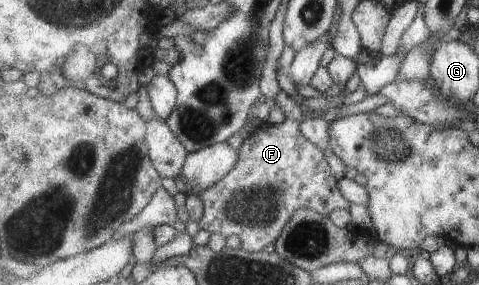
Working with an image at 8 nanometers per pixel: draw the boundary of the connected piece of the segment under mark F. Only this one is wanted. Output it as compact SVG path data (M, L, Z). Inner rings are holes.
M283 90L278 92L276 99L286 118L280 124L267 123L254 128L240 144L241 157L235 169L207 191L197 193L204 203L204 214L199 222L199 229L205 229L209 233L220 233L225 238L236 235L241 248L255 253L263 252L267 245L277 242L283 229L297 211L313 209L325 216L337 209L351 211L351 202L343 195L339 179L333 177L333 171L323 155L323 150L315 143L311 143L300 129L303 121L301 117L305 117L305 113L301 115L301 107Z

